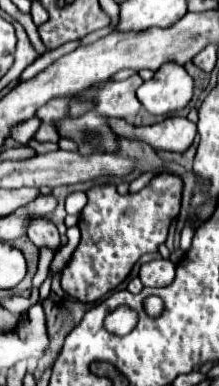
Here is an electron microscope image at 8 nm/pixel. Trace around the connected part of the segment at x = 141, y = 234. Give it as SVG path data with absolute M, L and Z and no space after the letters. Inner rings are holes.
M157 175L139 193L119 195L115 185L95 185L87 191L87 205L79 217L81 243L61 275L61 287L83 303L93 303L113 291L131 273L137 259L157 251L167 239L171 219L181 207L183 183L175 175Z

